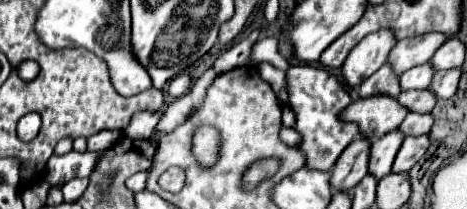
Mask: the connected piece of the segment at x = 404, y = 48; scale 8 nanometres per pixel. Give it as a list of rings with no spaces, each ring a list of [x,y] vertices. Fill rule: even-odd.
[[[423,33],[423,35],[417,35],[417,37],[407,37],[403,41],[399,41],[391,55],[389,55],[389,63],[395,67],[395,71],[403,73],[415,65],[423,65],[427,63],[433,53],[447,41],[447,35],[445,33]]]

